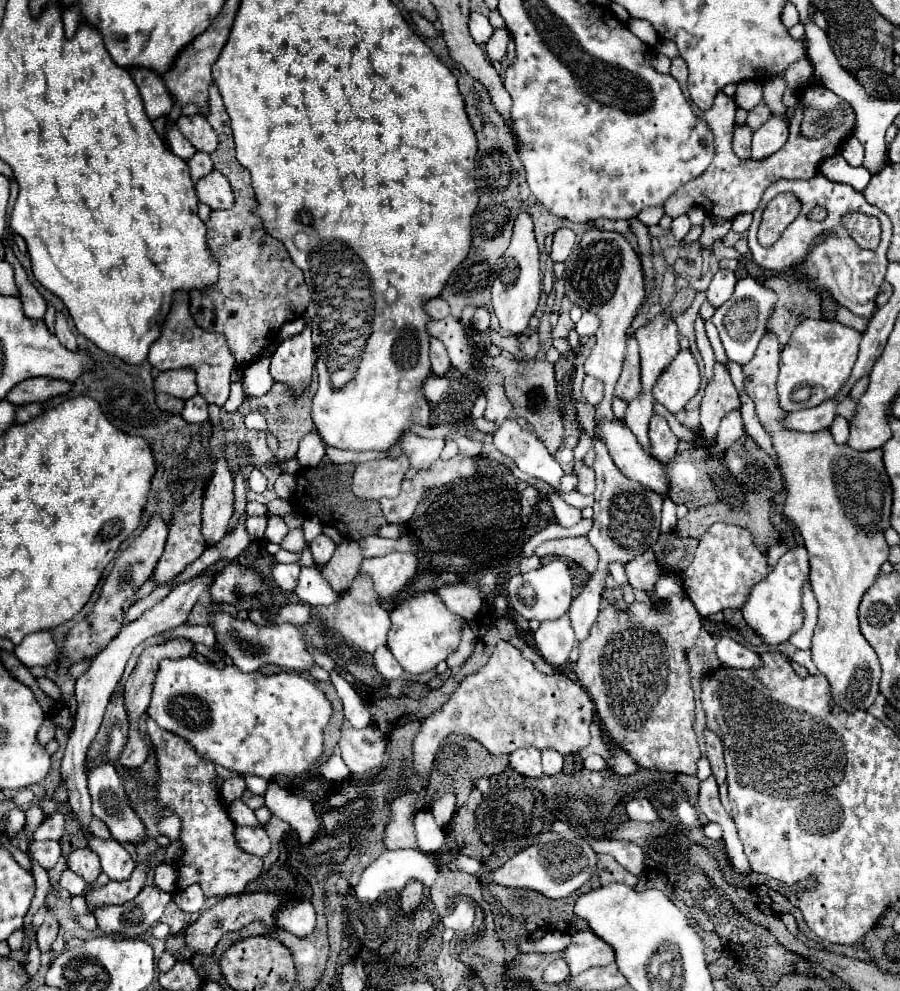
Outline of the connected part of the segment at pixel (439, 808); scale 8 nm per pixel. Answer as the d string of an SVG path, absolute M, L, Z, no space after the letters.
M445 792L439 800L433 802L435 808L431 806L431 812L437 820L439 826L447 826L449 820L453 818L453 812L455 812L455 794L453 792Z

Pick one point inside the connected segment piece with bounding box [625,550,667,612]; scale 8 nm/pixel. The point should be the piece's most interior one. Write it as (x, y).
(643, 572)

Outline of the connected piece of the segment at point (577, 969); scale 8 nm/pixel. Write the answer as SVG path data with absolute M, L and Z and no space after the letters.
M577 932L571 936L571 946L563 954L573 974L581 974L595 966L607 966L615 962L615 950L599 940L591 932Z

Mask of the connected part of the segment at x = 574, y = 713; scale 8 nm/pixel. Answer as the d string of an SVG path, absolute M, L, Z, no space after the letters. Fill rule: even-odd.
M499 642L495 646L489 662L479 672L467 676L439 712L435 712L433 716L423 720L423 726L413 740L413 754L415 754L413 766L415 766L415 772L419 772L419 776L423 776L423 778L429 776L435 752L437 752L441 740L451 732L465 734L465 736L479 740L491 754L511 754L523 746L535 746L539 750L555 748L563 756L575 754L589 744L589 726L593 722L593 714L595 714L595 702L591 700L591 696L587 694L587 690L581 684L573 682L565 674L547 676L547 674L537 672L535 666L529 660L525 660L523 654L513 644ZM489 690L501 692L505 696L501 698L501 702L499 702L499 698L491 700Z

